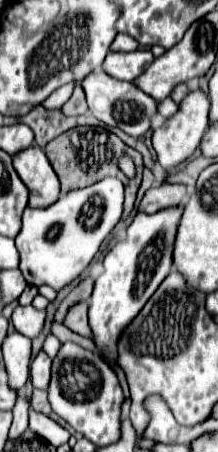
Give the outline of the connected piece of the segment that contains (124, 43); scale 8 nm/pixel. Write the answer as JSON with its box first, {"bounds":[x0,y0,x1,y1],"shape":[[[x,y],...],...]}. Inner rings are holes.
{"bounds":[112,34,140,52],"shape":[[[118,34],[116,40],[112,42],[112,50],[128,50],[130,52],[130,50],[136,50],[136,48],[140,48],[138,42],[134,38],[126,36],[126,34]]]}

